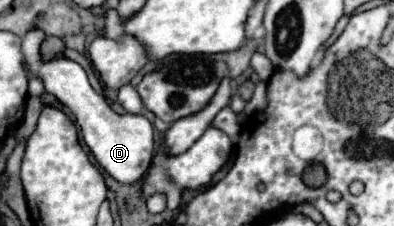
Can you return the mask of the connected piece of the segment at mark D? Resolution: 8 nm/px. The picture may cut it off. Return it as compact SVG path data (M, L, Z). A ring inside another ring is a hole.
M40 28L28 30L22 38L22 54L28 66L28 72L44 82L46 92L54 94L70 112L76 116L76 124L80 128L82 140L88 144L98 164L118 182L134 184L150 166L154 156L154 126L148 118L140 114L116 114L108 102L90 86L86 70L68 58L52 58L42 60L40 46L44 40L44 32Z

